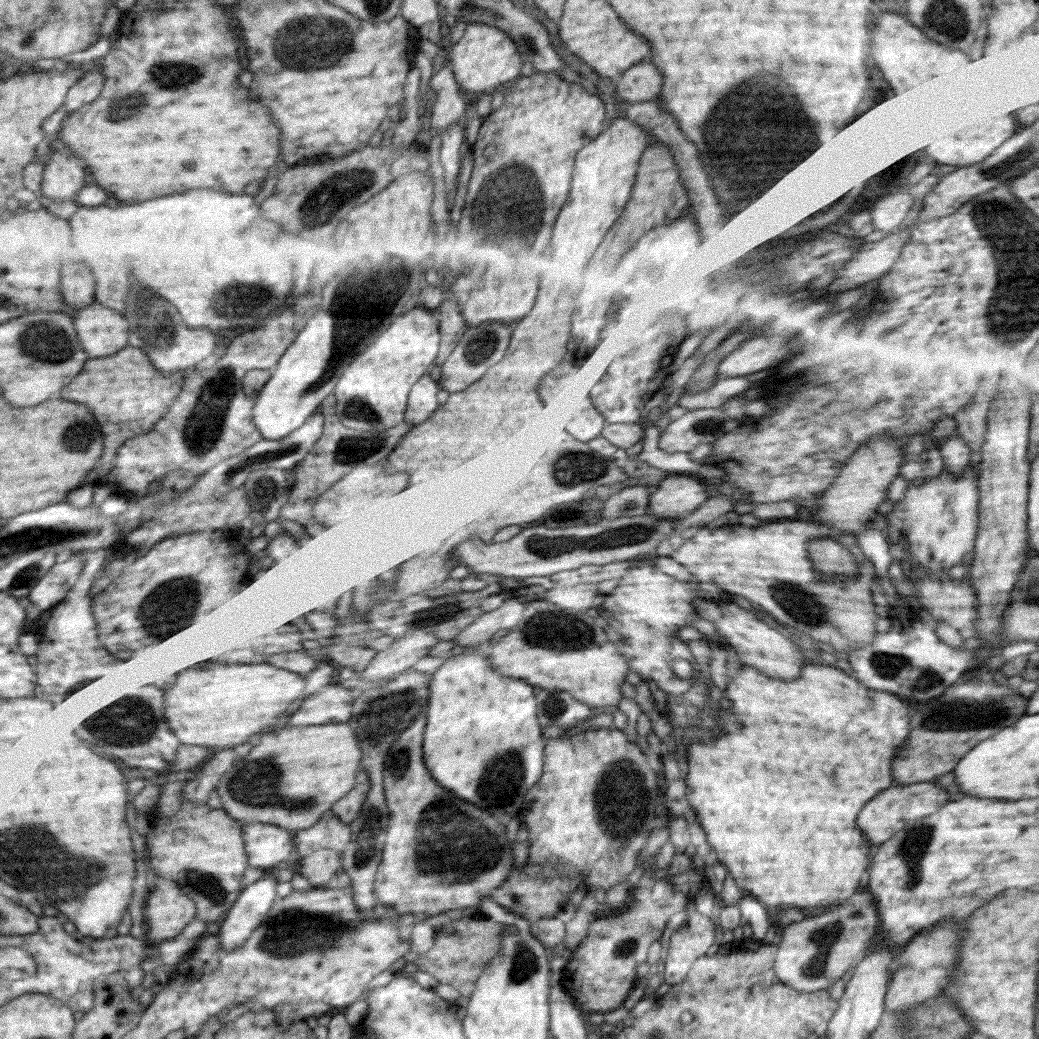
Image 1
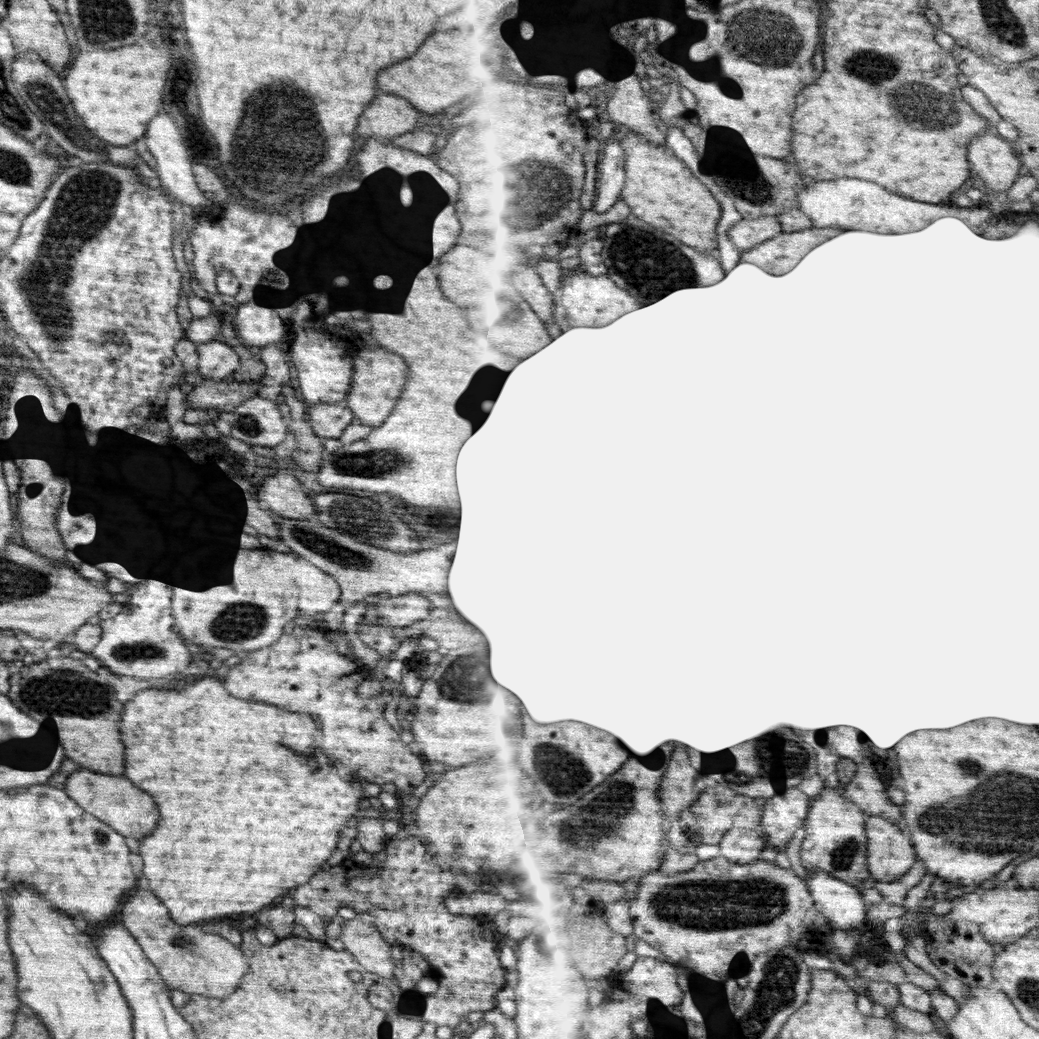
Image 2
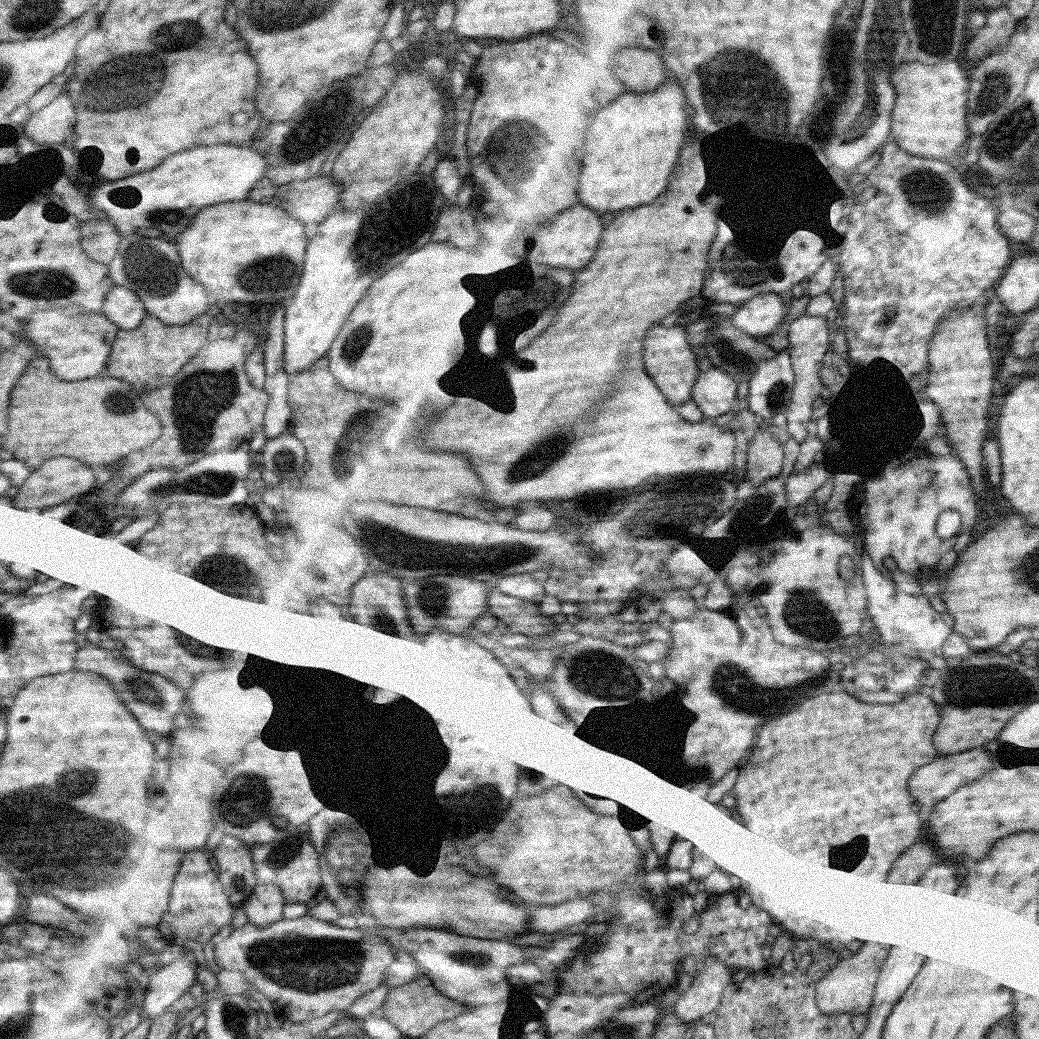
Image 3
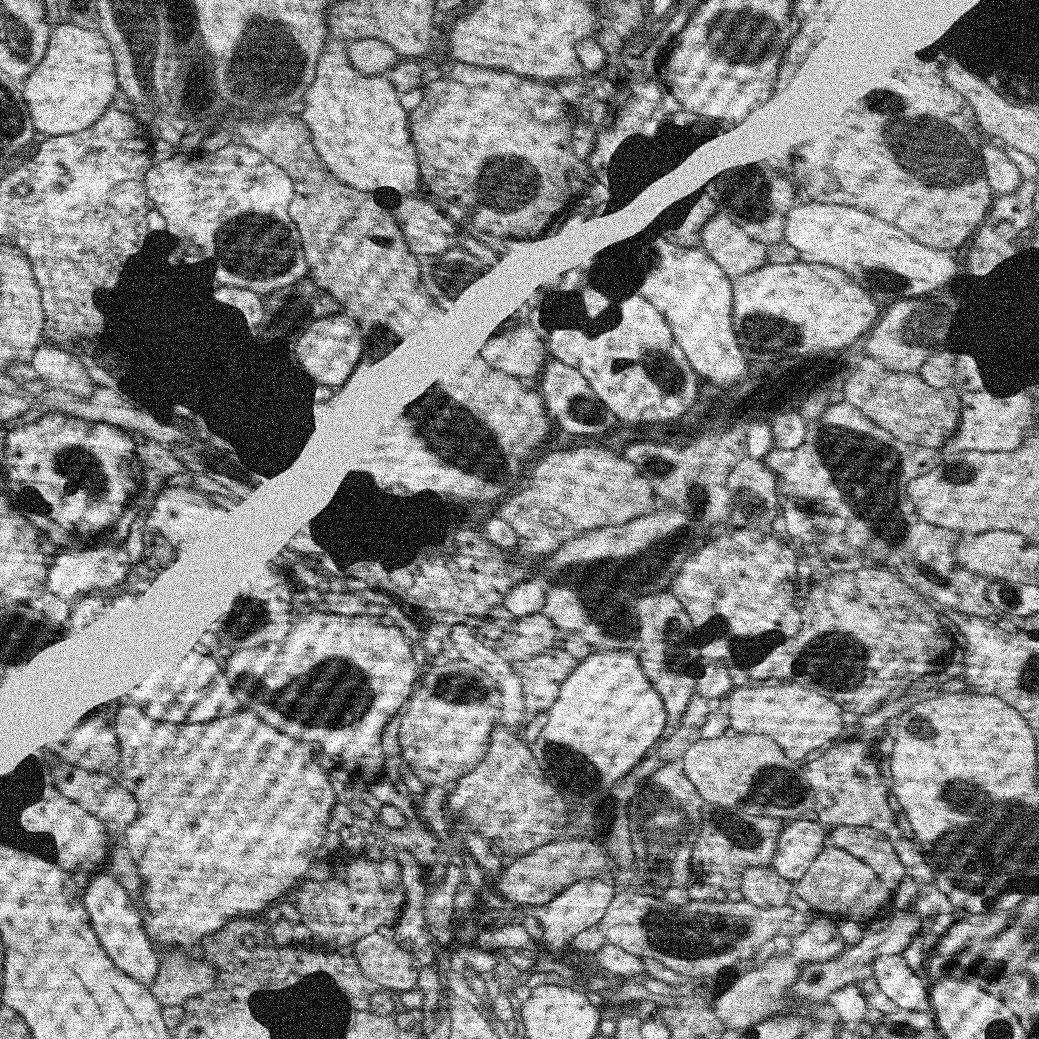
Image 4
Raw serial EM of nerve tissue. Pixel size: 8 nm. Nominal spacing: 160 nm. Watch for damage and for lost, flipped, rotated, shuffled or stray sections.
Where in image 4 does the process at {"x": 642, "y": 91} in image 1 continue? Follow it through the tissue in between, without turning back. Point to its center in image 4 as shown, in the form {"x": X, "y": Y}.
{"x": 372, "y": 56}

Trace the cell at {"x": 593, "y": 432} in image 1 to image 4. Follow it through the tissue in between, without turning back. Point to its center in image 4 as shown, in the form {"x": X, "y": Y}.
{"x": 332, "y": 349}

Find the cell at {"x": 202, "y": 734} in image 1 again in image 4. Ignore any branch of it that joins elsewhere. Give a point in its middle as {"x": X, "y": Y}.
{"x": 800, "y": 720}

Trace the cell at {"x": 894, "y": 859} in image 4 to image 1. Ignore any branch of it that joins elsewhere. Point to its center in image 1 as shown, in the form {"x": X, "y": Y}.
{"x": 168, "y": 911}

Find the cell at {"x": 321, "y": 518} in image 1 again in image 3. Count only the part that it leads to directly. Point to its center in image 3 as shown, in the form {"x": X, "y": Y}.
{"x": 425, "y": 479}

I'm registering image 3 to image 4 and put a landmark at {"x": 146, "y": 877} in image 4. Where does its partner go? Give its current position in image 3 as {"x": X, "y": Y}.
{"x": 915, "y": 838}

